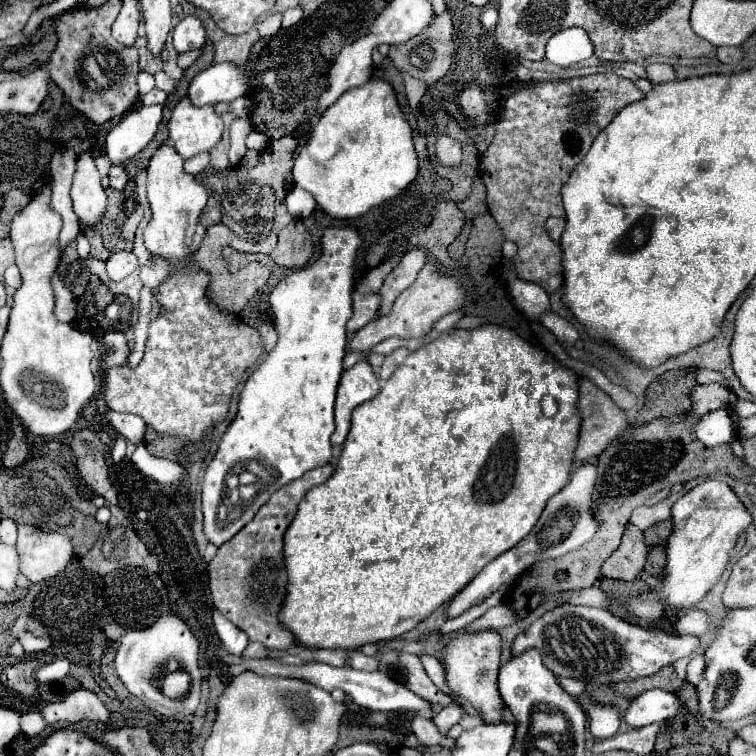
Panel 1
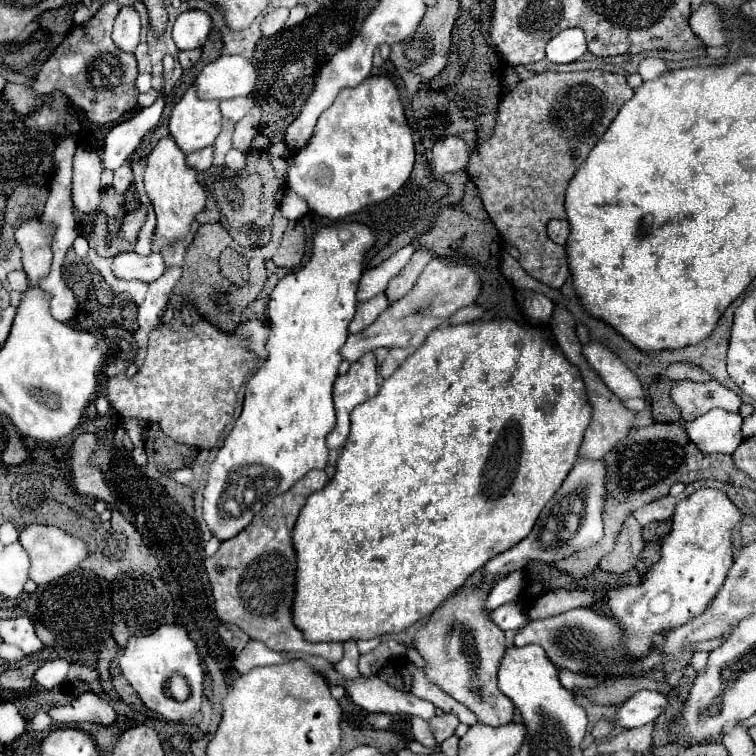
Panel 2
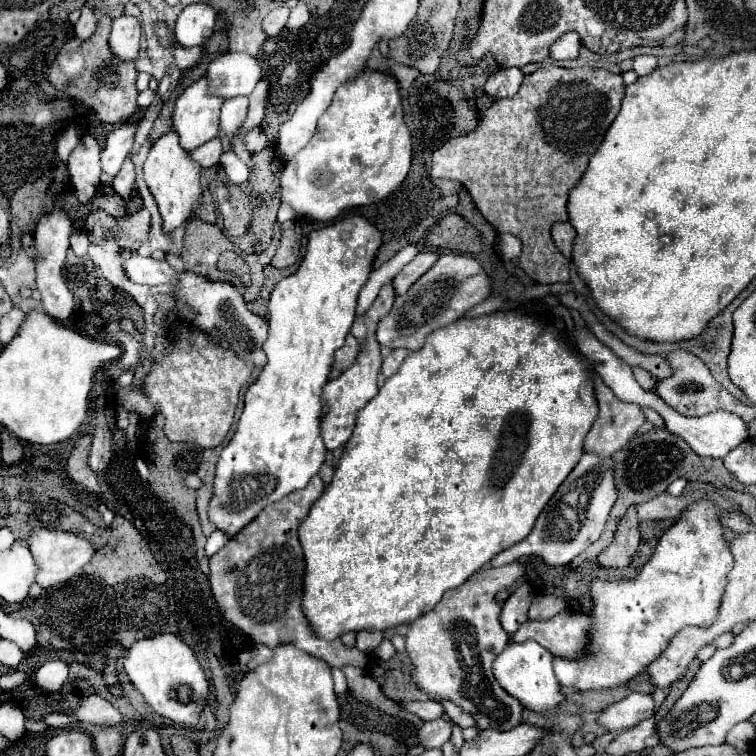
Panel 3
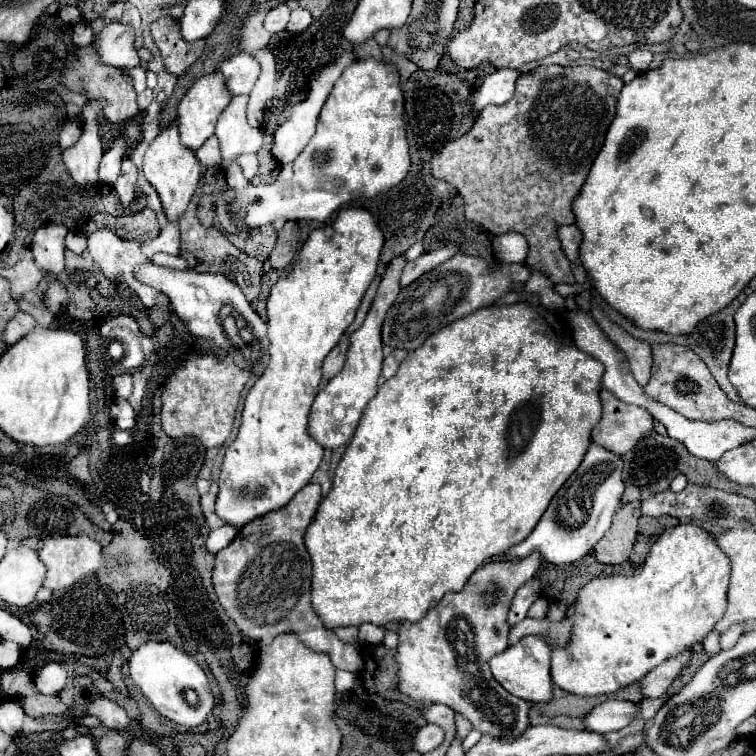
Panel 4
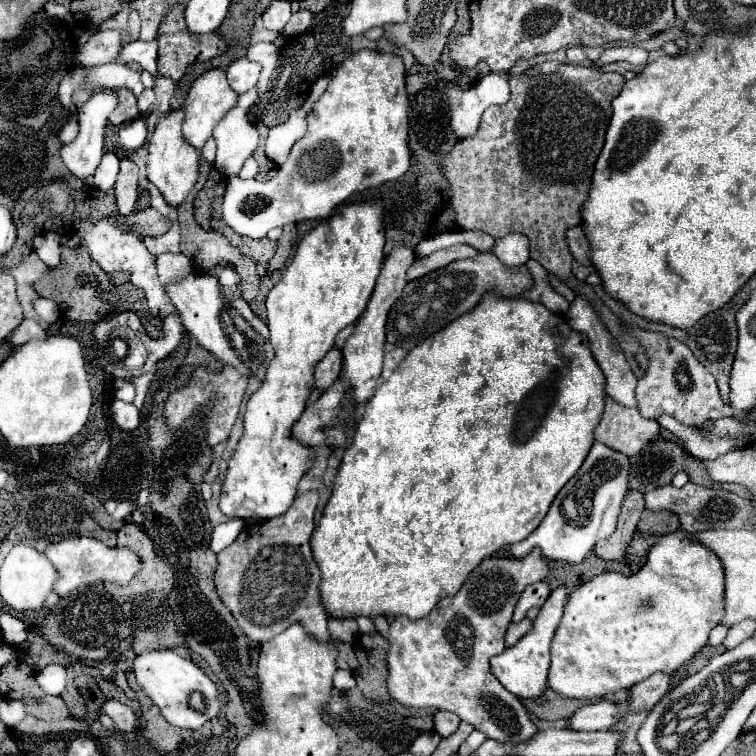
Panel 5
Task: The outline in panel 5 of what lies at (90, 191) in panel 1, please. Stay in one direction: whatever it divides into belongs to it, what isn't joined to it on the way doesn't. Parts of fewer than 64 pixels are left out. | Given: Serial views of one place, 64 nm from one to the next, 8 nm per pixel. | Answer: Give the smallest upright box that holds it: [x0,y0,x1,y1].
[62,88,118,178]

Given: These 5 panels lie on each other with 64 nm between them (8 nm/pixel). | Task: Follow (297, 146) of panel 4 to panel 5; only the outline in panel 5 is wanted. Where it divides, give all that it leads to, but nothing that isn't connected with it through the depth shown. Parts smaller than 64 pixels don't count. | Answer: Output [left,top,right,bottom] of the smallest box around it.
[264,76,330,164]

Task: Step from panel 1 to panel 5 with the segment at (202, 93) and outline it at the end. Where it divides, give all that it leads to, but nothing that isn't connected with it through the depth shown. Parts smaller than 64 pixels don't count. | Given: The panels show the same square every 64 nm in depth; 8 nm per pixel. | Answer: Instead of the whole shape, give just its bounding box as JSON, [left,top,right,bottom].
[226,58,262,94]

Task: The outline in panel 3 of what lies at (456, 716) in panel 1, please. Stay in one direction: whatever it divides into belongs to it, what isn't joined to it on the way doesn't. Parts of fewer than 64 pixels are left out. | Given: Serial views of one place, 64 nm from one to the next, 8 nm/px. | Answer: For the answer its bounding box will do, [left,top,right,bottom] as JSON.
[418,720,452,750]

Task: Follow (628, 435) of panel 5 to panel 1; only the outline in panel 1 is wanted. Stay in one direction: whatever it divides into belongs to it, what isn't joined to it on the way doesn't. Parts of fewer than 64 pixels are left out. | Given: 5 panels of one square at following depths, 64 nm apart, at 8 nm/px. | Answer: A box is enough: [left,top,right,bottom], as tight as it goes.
[574,378,628,462]

